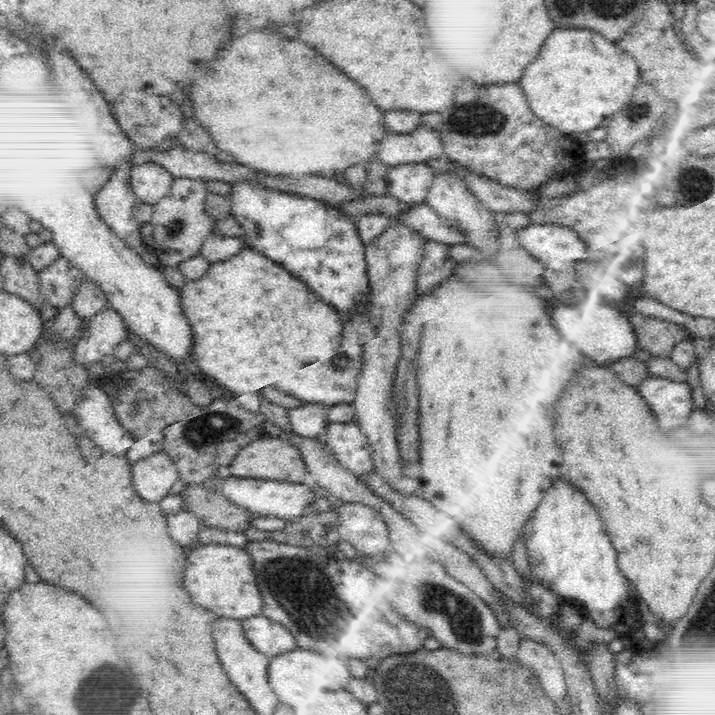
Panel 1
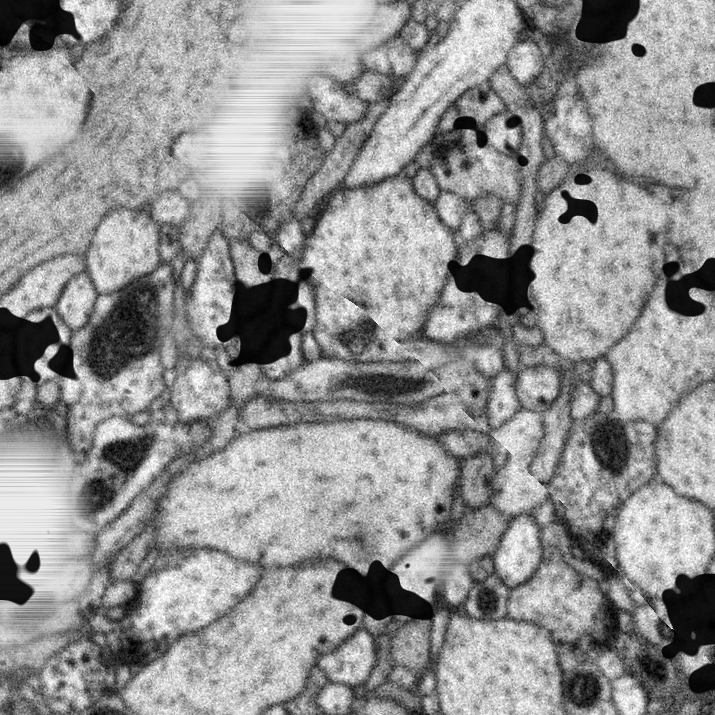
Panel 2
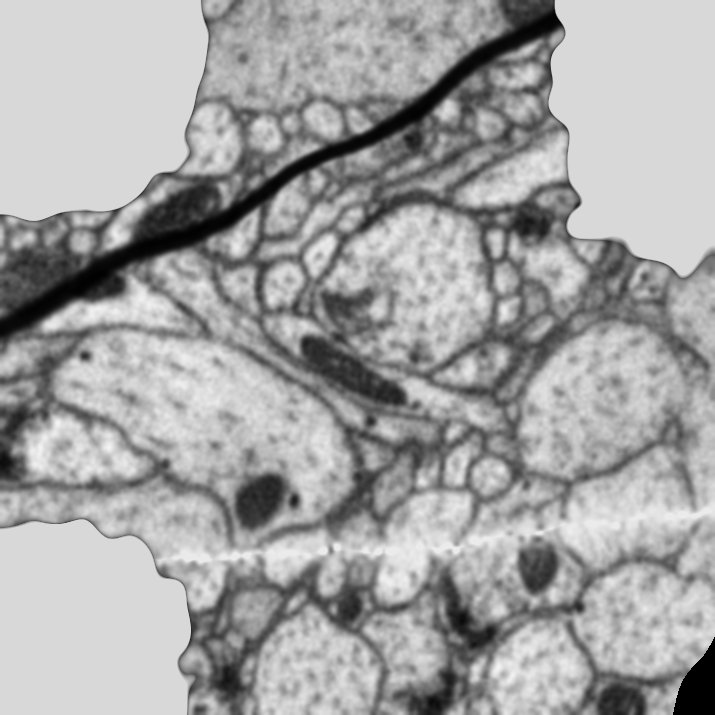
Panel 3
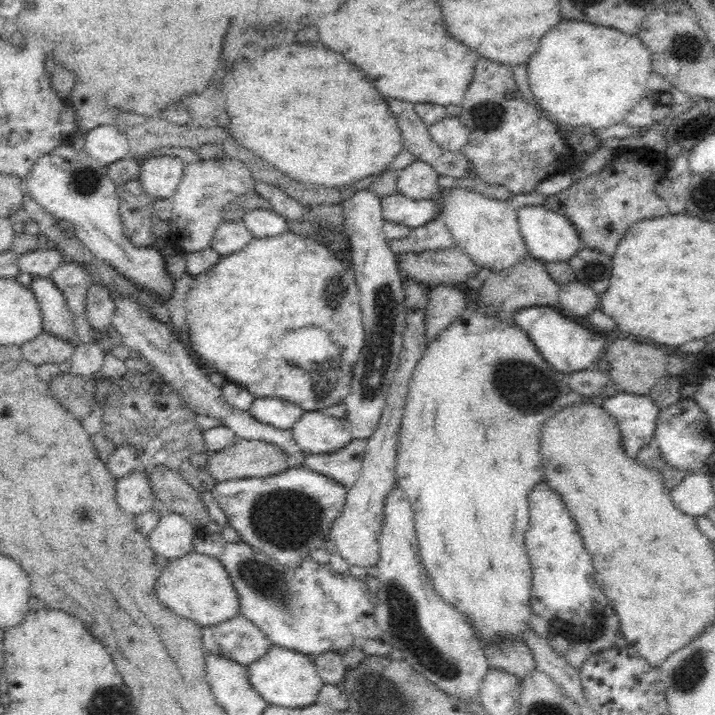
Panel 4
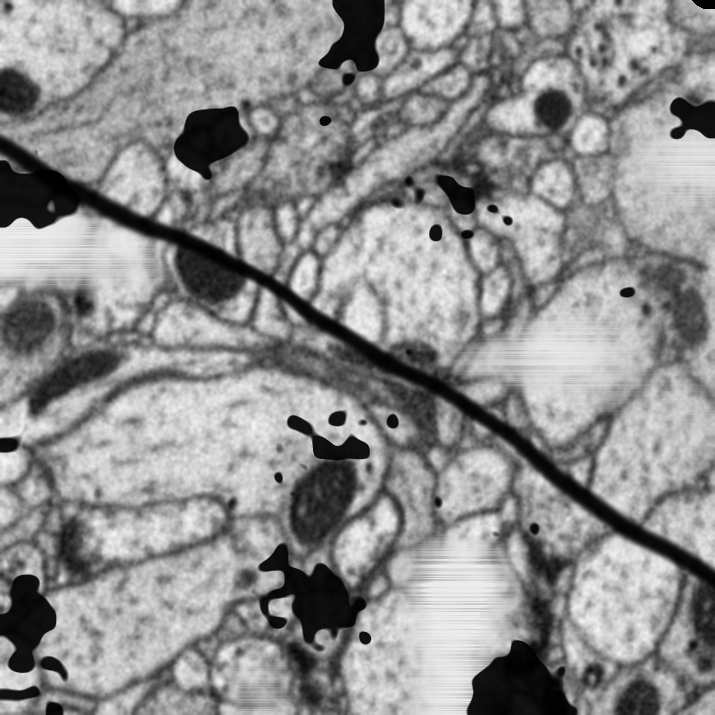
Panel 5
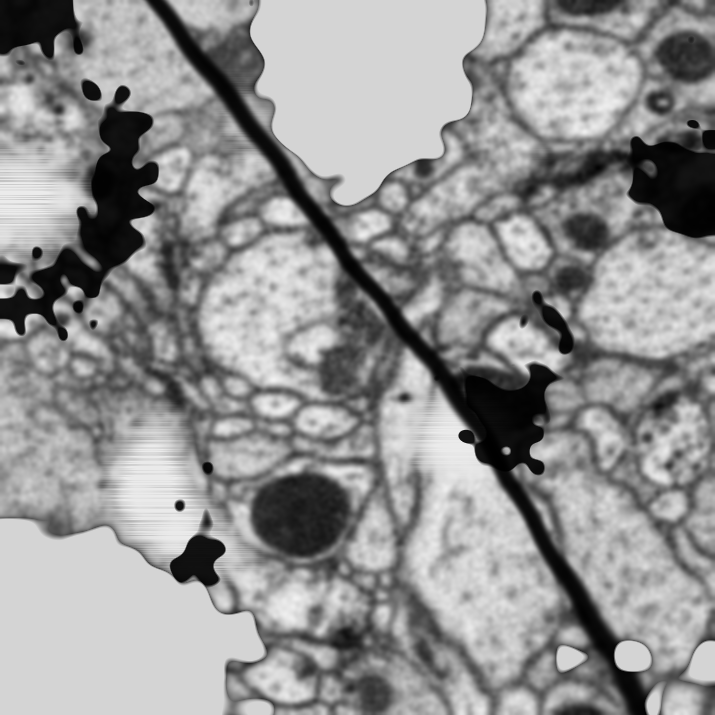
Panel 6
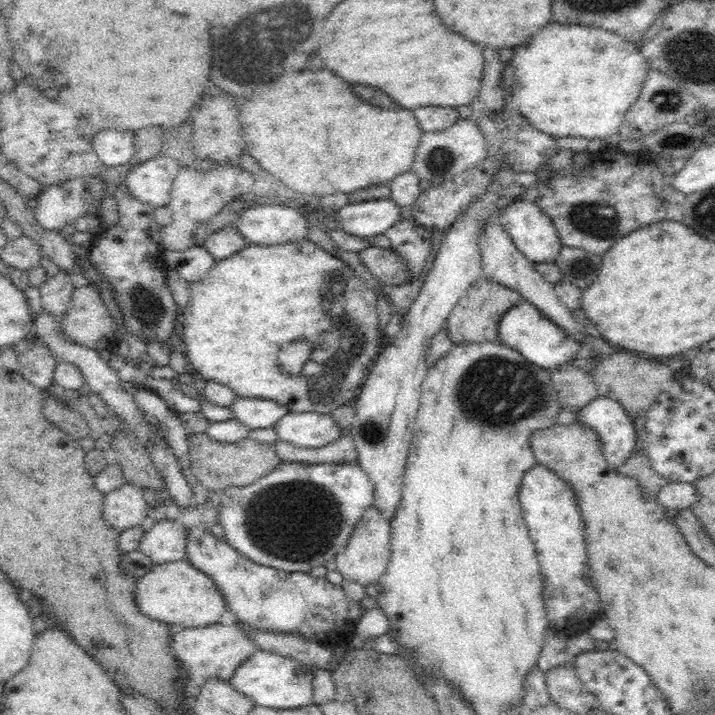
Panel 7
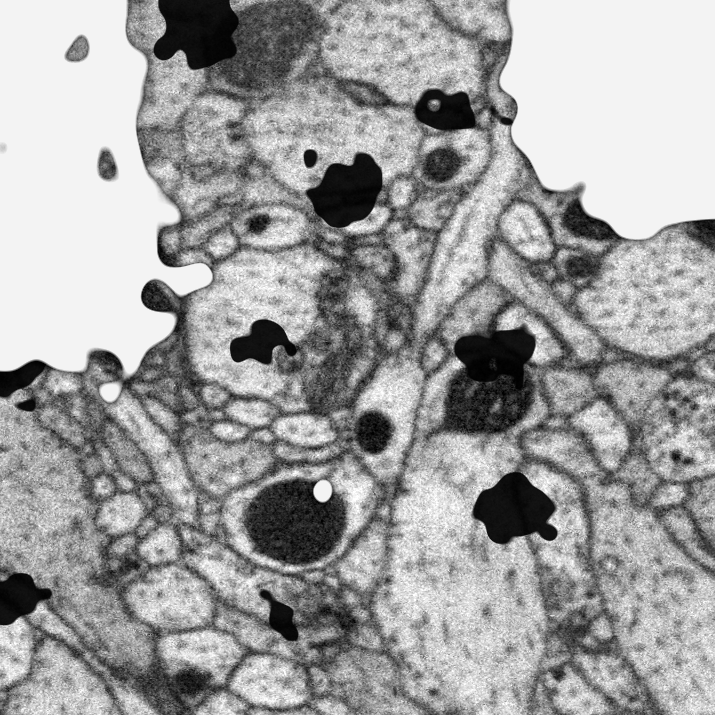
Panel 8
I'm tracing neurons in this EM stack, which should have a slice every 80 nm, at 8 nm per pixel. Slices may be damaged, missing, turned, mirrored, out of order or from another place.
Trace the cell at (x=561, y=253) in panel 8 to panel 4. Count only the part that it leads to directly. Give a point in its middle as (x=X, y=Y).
(x=592, y=268)

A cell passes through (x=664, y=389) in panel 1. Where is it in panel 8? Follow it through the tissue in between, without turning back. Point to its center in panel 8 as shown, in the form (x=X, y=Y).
(x=605, y=431)

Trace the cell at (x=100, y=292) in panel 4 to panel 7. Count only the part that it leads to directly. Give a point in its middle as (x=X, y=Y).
(x=87, y=323)

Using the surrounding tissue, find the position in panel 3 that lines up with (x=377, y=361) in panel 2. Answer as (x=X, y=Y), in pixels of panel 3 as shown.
(x=357, y=348)

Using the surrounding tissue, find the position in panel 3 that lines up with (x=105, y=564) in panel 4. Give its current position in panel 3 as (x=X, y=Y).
(x=261, y=56)

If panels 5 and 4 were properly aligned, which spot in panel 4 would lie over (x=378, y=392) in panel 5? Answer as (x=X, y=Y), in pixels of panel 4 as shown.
(x=410, y=343)

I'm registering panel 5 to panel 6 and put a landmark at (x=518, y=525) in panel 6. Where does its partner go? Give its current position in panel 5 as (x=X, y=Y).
(x=173, y=471)

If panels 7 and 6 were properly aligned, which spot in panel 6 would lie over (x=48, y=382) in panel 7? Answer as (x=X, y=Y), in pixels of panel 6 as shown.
(x=57, y=376)

